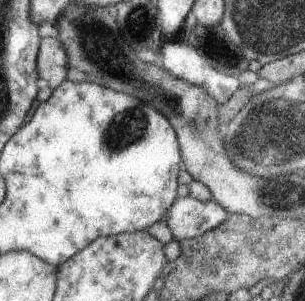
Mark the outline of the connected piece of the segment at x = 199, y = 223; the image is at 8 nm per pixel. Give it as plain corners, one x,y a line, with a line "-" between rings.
190,195
177,199
168,214
165,223
172,237
181,241
203,236
229,217
228,210
220,203
199,201

